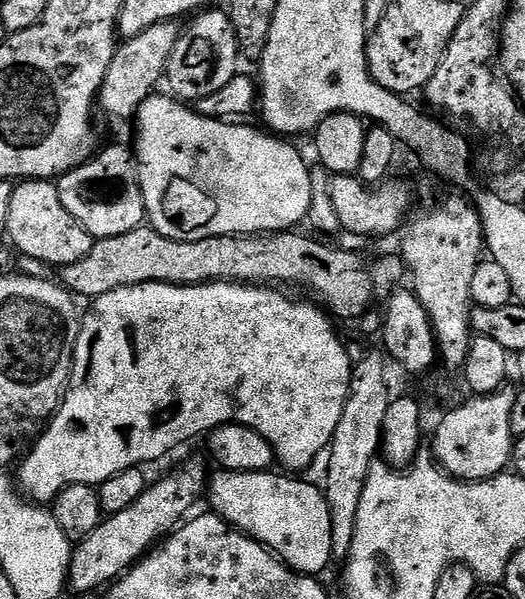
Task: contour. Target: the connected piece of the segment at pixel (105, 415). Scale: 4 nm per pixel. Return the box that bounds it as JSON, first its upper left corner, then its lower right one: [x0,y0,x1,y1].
[18,282,352,504]

